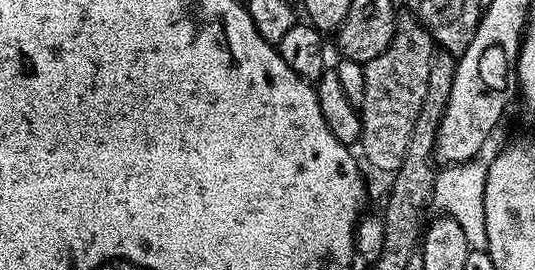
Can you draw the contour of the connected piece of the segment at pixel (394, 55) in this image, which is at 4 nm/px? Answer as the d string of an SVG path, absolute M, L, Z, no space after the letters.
M411 24L411 29L399 28L393 43L376 59L365 62L366 86L362 115L361 156L374 169L393 175L408 155L412 133L422 111L422 100L428 95L430 67L436 56L436 46L421 25Z

